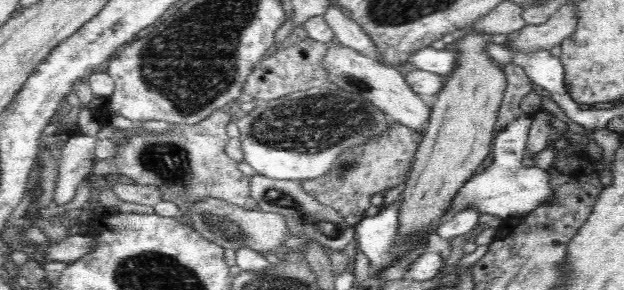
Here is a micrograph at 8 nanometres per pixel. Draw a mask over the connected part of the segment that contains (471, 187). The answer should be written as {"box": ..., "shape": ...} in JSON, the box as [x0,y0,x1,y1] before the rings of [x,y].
{"box":[447,114,553,220],"shape":[[[524,114],[495,134],[493,140],[495,157],[492,165],[480,174],[474,173],[464,183],[452,199],[447,215],[452,216],[461,210],[474,209],[480,214],[499,216],[503,220],[516,219],[540,208],[540,204],[548,204],[553,197],[549,183],[550,175],[542,169],[542,163],[532,166],[522,163],[532,123],[532,115]]]}

